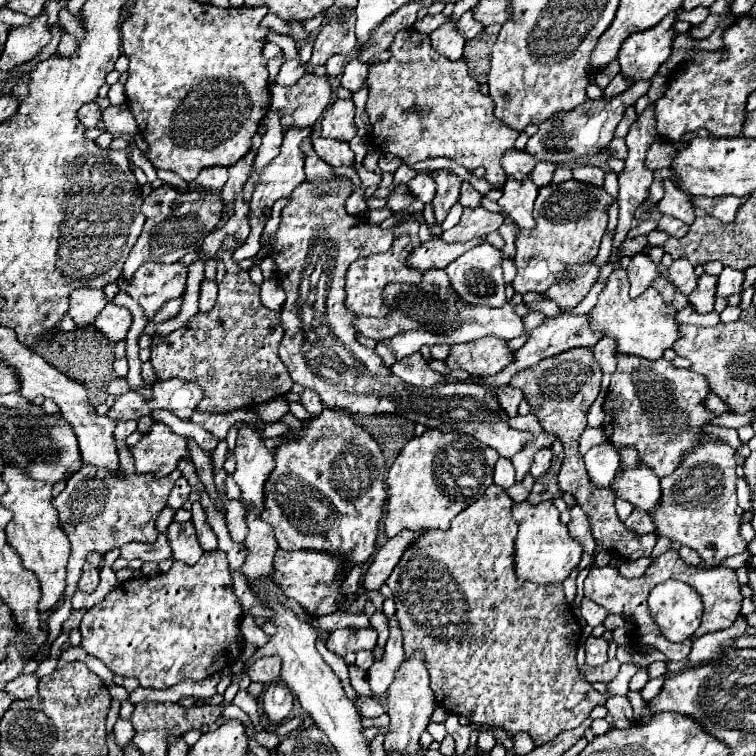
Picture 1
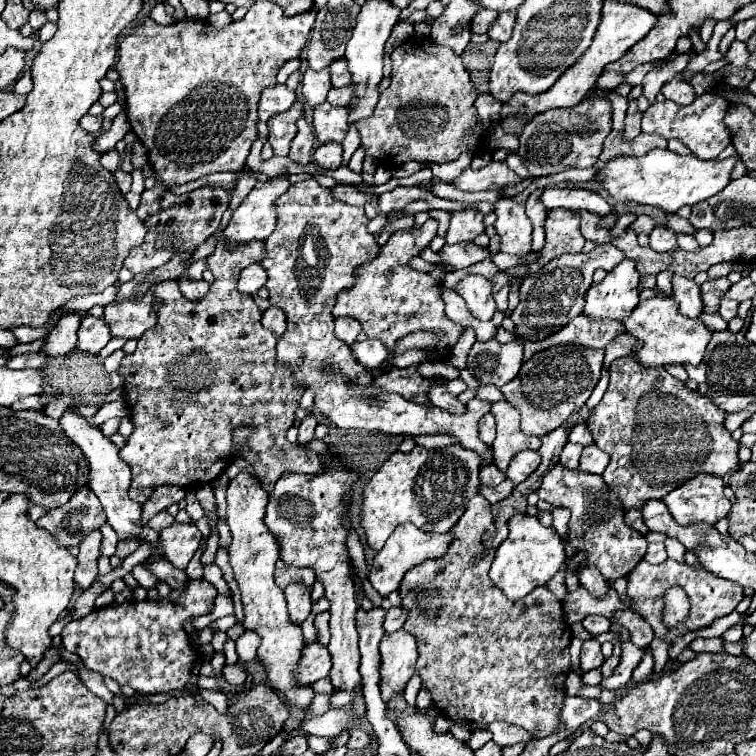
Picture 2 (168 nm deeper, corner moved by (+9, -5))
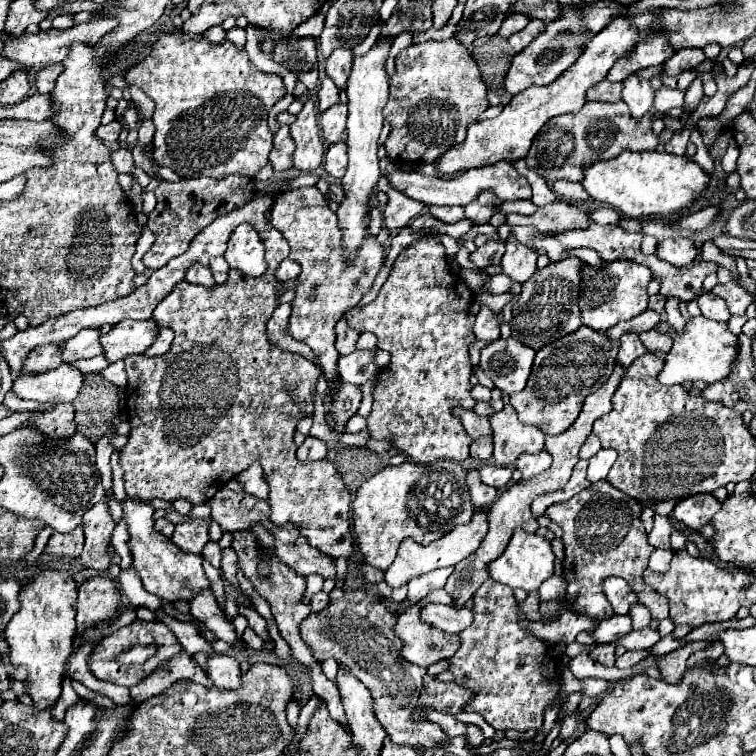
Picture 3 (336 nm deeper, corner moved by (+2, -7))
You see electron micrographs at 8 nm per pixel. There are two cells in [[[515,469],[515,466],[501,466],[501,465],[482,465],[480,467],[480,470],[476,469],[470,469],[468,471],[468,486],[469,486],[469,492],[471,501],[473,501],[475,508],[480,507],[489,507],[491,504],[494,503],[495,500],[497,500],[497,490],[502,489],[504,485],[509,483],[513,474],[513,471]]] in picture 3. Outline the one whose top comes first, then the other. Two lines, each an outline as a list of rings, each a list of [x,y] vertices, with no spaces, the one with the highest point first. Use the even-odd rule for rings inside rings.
[[[482,465],[479,470],[480,481],[482,481],[484,485],[494,487],[497,490],[502,489],[504,485],[512,481],[511,477],[514,469],[514,465]]]
[[[476,469],[468,471],[468,486],[471,501],[473,501],[475,508],[489,507],[497,500],[497,489],[484,485],[480,481],[479,471]]]

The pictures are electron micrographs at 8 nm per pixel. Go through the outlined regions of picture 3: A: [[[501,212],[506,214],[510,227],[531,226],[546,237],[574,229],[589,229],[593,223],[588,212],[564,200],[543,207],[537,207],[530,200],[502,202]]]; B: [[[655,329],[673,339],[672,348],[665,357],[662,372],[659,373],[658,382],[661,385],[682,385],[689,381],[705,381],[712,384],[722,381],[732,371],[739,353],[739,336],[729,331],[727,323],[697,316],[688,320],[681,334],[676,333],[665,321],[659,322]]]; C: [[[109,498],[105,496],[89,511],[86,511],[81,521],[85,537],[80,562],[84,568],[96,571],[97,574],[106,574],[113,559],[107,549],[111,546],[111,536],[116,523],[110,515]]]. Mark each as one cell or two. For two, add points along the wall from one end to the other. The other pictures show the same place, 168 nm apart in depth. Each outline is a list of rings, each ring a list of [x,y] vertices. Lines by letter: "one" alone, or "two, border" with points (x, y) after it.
A: two, border (539, 208), (527, 215), (514, 212), (506, 214)
B: one
C: one

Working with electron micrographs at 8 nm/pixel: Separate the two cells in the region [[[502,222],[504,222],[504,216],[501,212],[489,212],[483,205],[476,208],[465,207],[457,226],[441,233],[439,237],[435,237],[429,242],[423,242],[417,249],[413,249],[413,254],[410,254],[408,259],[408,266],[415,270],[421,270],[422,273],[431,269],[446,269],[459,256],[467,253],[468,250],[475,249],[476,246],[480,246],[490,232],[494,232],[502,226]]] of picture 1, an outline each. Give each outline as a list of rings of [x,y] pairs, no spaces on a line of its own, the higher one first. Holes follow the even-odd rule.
[[[483,205],[476,208],[463,208],[460,222],[454,228],[441,233],[441,240],[446,243],[465,242],[472,238],[485,239],[490,232],[498,230],[504,222],[500,213],[489,212]]]
[[[435,237],[413,249],[413,254],[410,254],[408,259],[408,266],[421,270],[422,273],[431,269],[446,269],[459,256],[480,246],[484,241],[482,238],[472,238],[465,242],[446,243],[440,237]]]

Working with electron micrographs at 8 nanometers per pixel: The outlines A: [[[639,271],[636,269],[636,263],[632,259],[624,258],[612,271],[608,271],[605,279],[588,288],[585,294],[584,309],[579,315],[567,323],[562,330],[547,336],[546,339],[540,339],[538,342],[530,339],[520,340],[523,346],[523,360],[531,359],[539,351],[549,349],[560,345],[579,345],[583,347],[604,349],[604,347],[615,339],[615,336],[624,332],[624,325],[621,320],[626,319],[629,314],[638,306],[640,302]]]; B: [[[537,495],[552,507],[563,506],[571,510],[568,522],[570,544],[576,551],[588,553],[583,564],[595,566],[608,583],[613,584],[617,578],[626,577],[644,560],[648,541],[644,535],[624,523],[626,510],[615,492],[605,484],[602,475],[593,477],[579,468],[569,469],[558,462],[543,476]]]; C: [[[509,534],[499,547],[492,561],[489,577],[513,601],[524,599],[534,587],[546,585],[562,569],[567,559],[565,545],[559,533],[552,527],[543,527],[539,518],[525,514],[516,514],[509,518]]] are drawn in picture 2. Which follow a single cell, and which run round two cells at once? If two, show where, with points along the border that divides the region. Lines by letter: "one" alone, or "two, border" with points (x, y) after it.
A: two, border (582, 313), (592, 318), (620, 320)
B: one
C: one

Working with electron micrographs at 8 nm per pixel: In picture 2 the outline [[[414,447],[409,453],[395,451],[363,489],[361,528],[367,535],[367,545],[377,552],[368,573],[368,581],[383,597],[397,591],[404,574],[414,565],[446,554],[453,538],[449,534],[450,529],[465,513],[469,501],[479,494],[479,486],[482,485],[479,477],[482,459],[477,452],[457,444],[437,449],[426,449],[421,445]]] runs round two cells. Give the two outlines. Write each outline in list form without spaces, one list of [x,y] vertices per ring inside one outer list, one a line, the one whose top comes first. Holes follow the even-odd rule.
[[[457,444],[437,449],[426,449],[421,445],[414,447],[409,453],[395,451],[363,489],[361,528],[367,535],[367,545],[376,552],[382,549],[395,528],[405,523],[413,523],[415,527],[425,532],[438,534],[449,532],[465,513],[469,501],[479,494],[479,486],[482,485],[479,477],[482,459],[477,452],[464,449]]]
[[[413,523],[399,525],[387,538],[382,549],[375,555],[371,571],[368,573],[368,581],[371,582],[377,592],[383,597],[387,597],[391,592],[397,591],[407,570],[411,570],[414,565],[418,565],[425,559],[439,558],[446,554],[452,538],[449,532],[438,534],[421,531]]]

